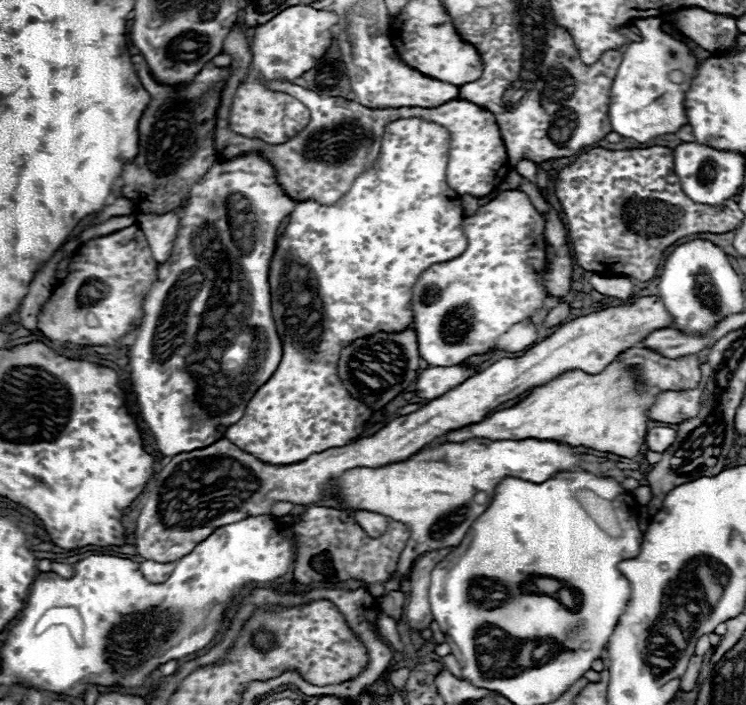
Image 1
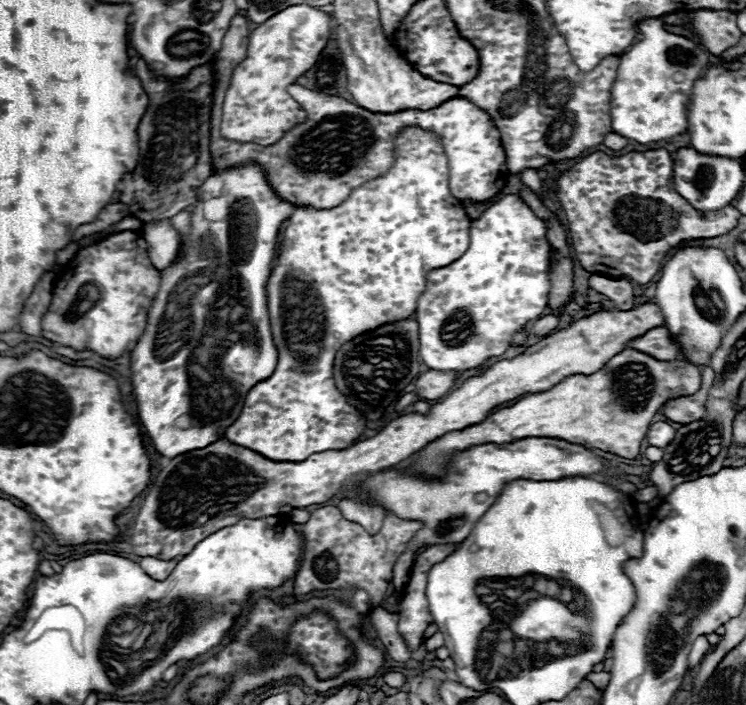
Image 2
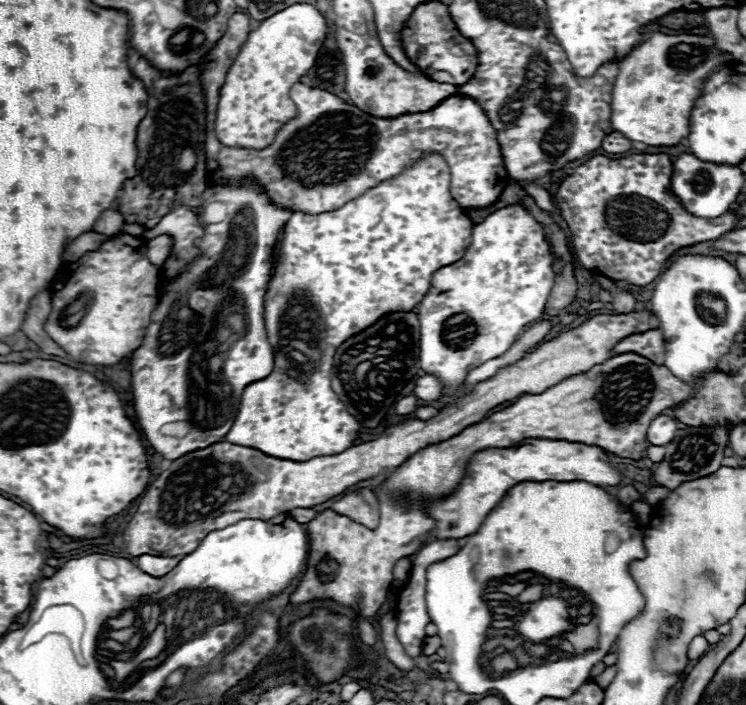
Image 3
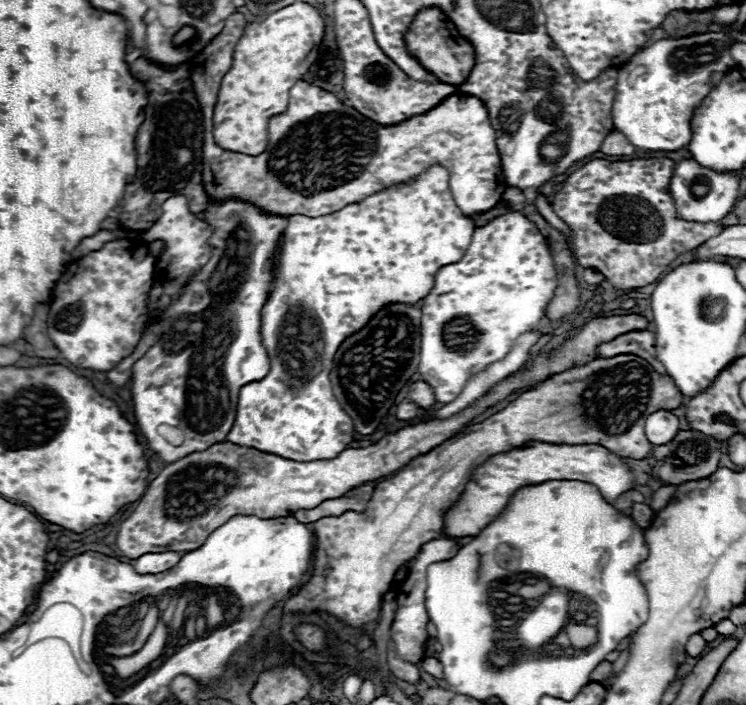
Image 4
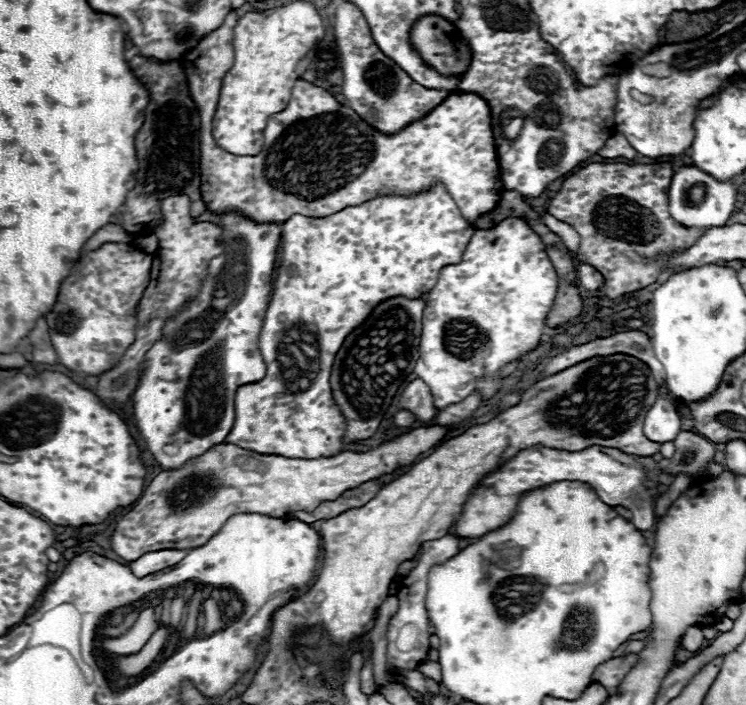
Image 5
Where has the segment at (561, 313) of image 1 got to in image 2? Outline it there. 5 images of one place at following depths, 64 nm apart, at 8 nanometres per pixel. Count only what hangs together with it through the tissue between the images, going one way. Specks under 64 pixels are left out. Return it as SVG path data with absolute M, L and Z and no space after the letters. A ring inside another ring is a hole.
M548 314L548 316L536 320L536 322L530 326L530 336L544 338L544 336L548 336L548 334L558 326L558 322L560 322L560 318L558 318L556 314Z

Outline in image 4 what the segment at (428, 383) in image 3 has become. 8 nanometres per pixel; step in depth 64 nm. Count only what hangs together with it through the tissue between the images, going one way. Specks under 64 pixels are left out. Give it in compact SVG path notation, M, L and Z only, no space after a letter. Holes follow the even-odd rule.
M418 380L410 386L410 392L408 392L408 398L422 410L432 410L436 398L434 398L434 390L424 382L424 380Z

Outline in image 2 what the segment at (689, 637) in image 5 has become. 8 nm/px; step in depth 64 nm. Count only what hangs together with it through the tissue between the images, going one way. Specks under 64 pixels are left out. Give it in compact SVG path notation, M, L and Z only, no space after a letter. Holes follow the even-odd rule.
M698 636L696 640L694 640L694 644L692 644L692 650L690 650L690 660L688 660L688 664L690 666L698 666L700 662L702 662L702 658L704 658L704 654L710 650L710 644L708 644L708 640L706 640L706 636Z

